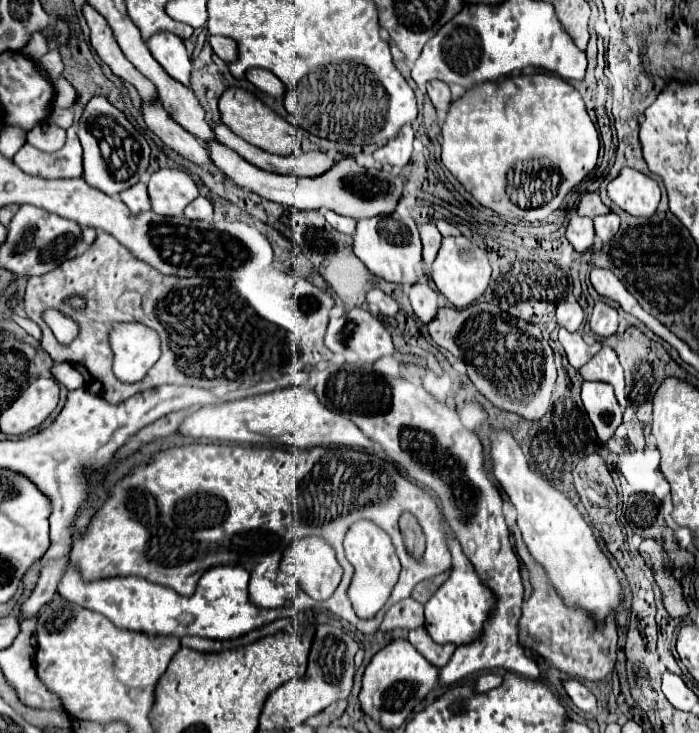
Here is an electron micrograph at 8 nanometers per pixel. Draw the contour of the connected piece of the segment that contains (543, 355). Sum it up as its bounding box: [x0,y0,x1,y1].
[429,302,557,420]

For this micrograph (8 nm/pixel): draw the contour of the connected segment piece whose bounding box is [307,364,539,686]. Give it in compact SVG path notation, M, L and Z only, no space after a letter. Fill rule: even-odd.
M355 364L313 370L307 384L313 386L321 404L353 420L367 438L379 444L391 460L405 470L407 478L437 494L445 522L455 532L481 582L487 584L495 596L497 606L485 622L483 634L479 634L471 646L457 646L449 664L441 668L439 684L451 686L491 668L515 670L519 674L539 678L537 662L525 656L517 640L517 622L521 618L523 604L519 560L509 542L509 530L501 512L501 494L485 470L483 446L477 434L461 424L453 406L435 400L423 386L401 378L375 376L375 372L361 372ZM419 432L427 432L431 440L419 440Z

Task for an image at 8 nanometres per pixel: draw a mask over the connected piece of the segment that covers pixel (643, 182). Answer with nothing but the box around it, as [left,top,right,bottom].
[607,168,661,216]

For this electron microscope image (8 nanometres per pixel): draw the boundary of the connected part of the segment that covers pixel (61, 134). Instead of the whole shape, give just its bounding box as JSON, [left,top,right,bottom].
[27,118,65,152]

